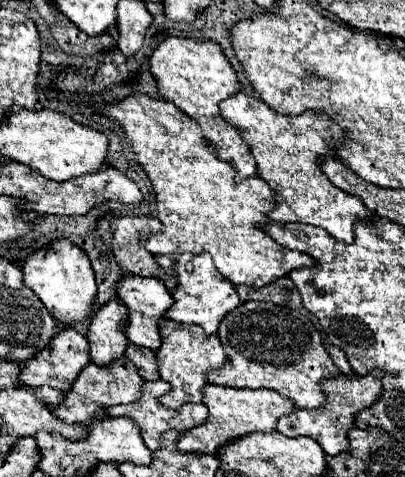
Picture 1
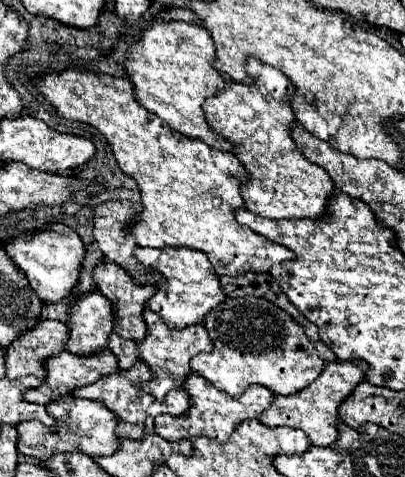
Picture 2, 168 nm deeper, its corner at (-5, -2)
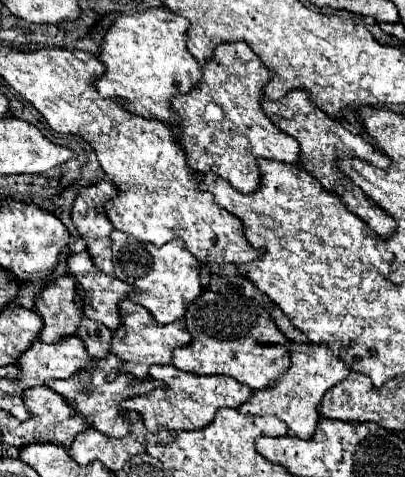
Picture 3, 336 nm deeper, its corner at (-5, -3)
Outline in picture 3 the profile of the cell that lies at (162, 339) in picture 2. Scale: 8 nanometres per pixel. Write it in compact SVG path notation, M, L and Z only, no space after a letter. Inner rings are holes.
M125 299L121 303L123 311L123 327L113 333L113 355L125 361L123 369L115 369L109 373L109 377L117 377L119 373L131 373L137 377L137 383L149 377L149 367L151 365L169 365L173 361L173 351L179 347L185 347L191 343L191 333L187 331L185 319L179 319L169 325L159 325L155 317L141 305L133 303L131 299Z

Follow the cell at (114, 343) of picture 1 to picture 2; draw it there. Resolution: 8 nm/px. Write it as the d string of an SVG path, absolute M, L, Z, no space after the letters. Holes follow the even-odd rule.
M97 290L93 292L85 292L77 298L77 302L71 306L69 310L69 340L65 350L73 352L73 354L93 354L99 352L107 346L107 336L113 332L113 310L111 310L111 302L107 302L107 298L103 298L103 294L99 294Z

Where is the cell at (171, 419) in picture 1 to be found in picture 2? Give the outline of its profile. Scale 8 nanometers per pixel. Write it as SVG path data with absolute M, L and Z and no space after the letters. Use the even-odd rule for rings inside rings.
M135 362L133 368L109 374L109 378L99 378L99 382L93 382L91 386L81 386L79 390L73 390L71 394L75 398L87 398L87 400L101 402L105 408L109 408L117 416L117 420L119 420L119 426L115 428L115 434L119 438L141 438L147 416L151 416L151 418L155 418L159 414L179 416L179 414L185 414L189 410L189 396L185 394L185 390L171 390L163 400L157 400L155 396L151 396L151 394L147 394L143 390L137 390L131 384L135 380L147 380L147 378L149 380L153 378L149 366L143 364L143 362Z

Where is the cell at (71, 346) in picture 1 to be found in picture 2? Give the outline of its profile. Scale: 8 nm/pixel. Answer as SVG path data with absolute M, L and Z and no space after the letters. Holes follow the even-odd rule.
M43 320L39 326L33 326L23 334L23 338L15 338L11 346L5 350L7 358L7 378L19 376L37 376L45 378L43 358L59 354L65 350L67 342L67 326L57 320Z

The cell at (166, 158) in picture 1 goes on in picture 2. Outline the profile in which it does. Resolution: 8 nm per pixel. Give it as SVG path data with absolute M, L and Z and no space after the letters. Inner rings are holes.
M69 68L59 74L43 74L33 84L61 118L97 128L109 142L117 166L135 178L143 210L127 228L139 246L195 248L209 256L219 276L237 276L249 270L269 272L273 264L295 258L285 246L237 224L233 210L245 206L239 186L249 178L239 160L231 152L215 150L171 130L167 122L133 98L133 84L127 78Z

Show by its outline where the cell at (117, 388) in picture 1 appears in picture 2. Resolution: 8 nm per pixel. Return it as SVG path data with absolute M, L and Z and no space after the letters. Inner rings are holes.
M105 350L103 354L91 354L91 358L79 358L77 354L71 354L71 352L59 352L59 354L51 356L51 358L47 358L45 370L47 370L47 376L45 376L43 384L39 388L25 390L23 392L23 400L35 402L35 404L49 404L51 400L69 396L69 390L73 390L73 388L81 388L81 386L93 384L95 380L99 380L99 378L103 378L107 374L119 372L119 364L117 364L115 354L109 352L109 350Z

